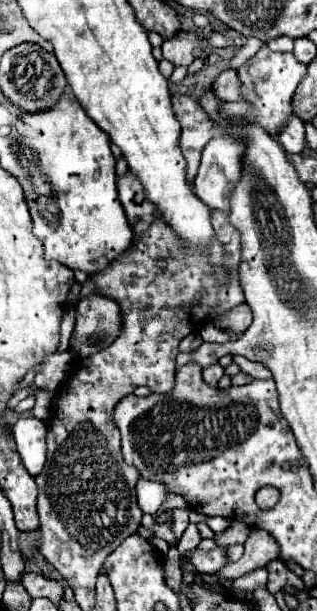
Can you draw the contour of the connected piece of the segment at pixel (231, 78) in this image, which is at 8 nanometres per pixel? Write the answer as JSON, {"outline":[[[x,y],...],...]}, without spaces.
{"outline":[[[225,69],[221,71],[215,81],[211,83],[211,91],[215,97],[219,97],[221,101],[239,101],[241,99],[241,91],[239,91],[239,77],[237,71],[233,69]]]}

